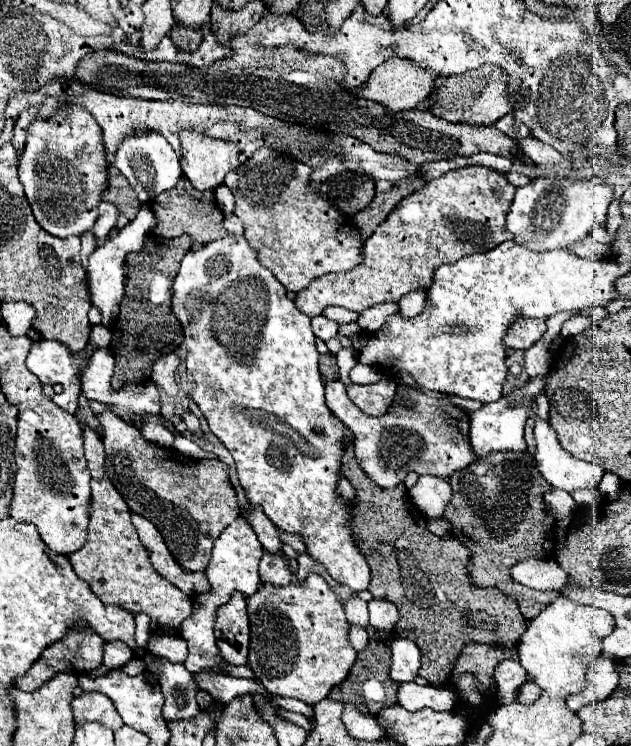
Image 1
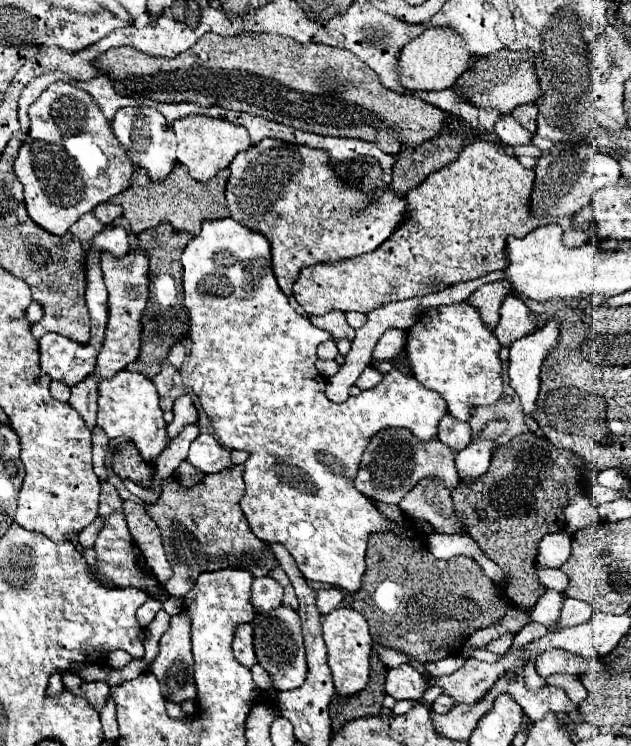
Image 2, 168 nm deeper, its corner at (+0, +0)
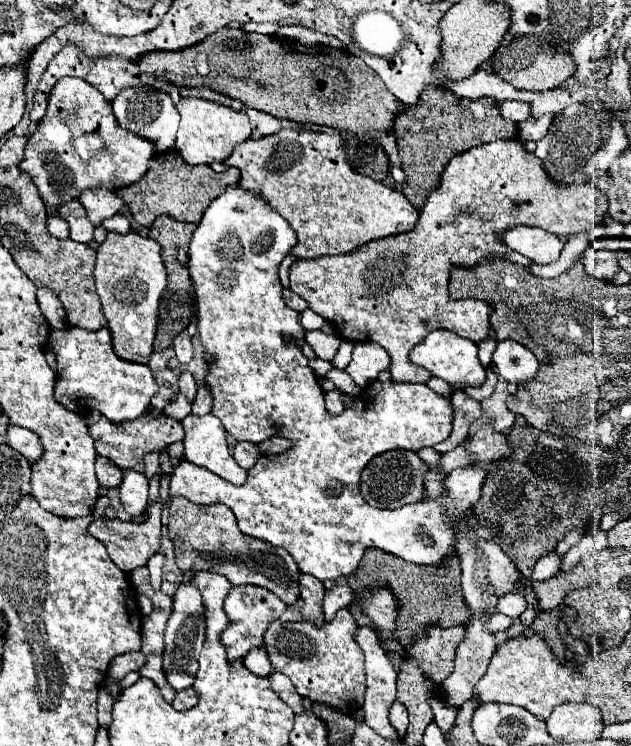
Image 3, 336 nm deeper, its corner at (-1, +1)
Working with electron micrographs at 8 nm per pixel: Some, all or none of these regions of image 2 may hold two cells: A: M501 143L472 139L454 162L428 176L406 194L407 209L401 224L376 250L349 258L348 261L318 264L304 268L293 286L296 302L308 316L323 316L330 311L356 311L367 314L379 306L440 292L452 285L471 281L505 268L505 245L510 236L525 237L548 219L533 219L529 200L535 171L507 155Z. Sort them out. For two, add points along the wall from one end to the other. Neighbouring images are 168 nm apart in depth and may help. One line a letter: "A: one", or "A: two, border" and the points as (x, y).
A: one

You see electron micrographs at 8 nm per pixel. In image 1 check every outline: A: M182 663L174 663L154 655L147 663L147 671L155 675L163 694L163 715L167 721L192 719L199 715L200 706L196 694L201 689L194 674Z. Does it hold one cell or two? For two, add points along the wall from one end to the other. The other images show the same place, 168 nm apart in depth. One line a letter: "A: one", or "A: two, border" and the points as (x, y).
A: one

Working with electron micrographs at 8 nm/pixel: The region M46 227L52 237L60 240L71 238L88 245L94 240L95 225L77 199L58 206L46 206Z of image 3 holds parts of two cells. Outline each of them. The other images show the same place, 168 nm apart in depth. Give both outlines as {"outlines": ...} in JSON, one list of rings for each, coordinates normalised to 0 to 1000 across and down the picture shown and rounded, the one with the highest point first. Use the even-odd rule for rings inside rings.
{"outlines":[[[[122,267],[92,276],[73,276],[73,290],[97,292],[109,300],[111,319],[124,326],[144,328],[149,322],[151,302],[138,291],[138,284]]],[[[73,290],[73,304],[76,304],[76,311],[82,318],[95,322],[111,320],[111,304],[103,295]]]]}

